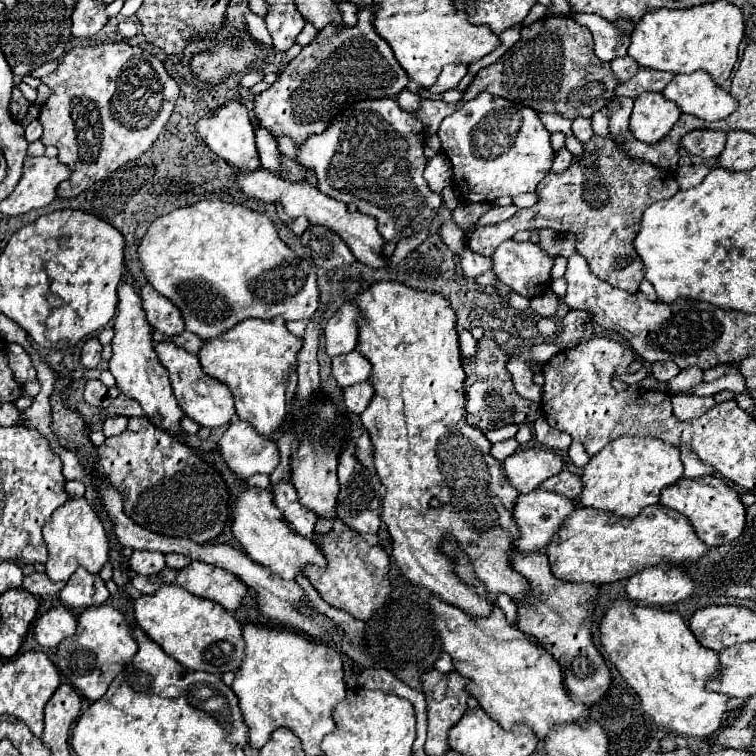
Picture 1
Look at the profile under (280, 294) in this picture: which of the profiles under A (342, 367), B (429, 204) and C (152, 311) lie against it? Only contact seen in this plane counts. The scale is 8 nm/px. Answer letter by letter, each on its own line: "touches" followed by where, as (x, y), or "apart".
A: apart
B: apart
C: touches (170, 301)

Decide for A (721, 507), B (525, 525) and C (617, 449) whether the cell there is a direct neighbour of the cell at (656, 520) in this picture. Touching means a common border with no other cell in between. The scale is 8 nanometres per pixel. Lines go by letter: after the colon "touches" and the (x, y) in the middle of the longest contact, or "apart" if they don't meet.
A: touches (689, 522)
B: touches (560, 528)
C: touches (614, 512)

